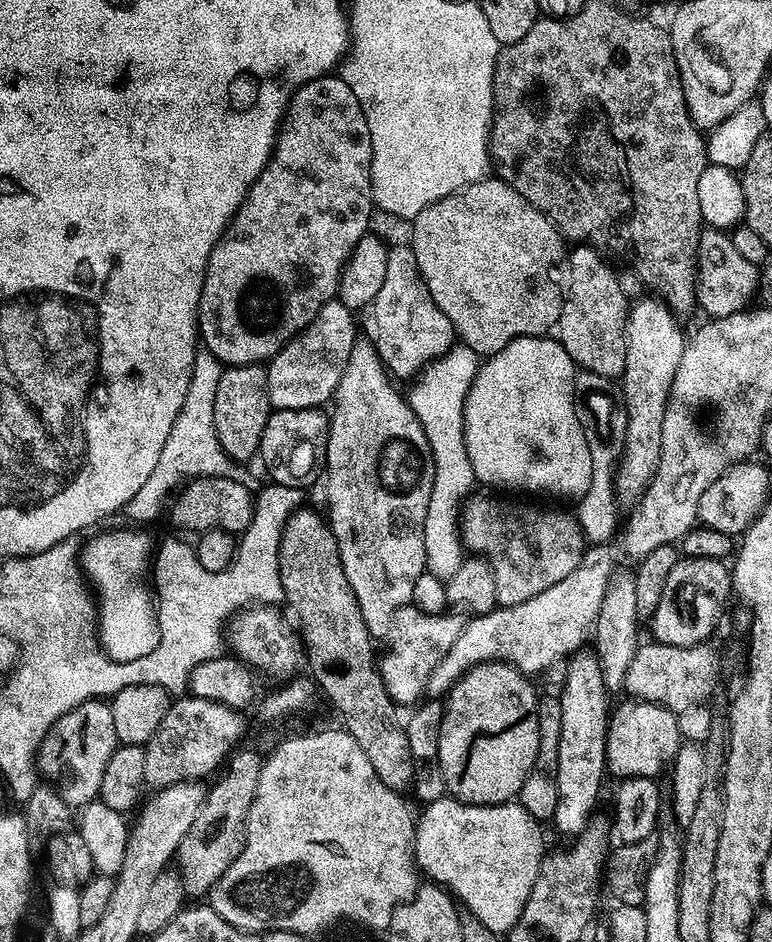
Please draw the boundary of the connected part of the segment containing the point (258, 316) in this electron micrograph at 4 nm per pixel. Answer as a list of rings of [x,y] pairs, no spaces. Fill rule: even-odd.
[[[329,74],[320,76],[317,80],[308,80],[299,88],[288,109],[284,111],[284,118],[278,125],[276,133],[276,147],[272,150],[272,157],[268,165],[258,174],[254,186],[244,195],[240,209],[233,216],[231,224],[224,229],[224,235],[208,255],[206,274],[202,282],[200,295],[200,314],[198,317],[198,336],[203,347],[213,352],[220,359],[221,365],[234,364],[264,364],[271,360],[282,346],[286,346],[304,329],[322,310],[326,302],[337,299],[340,291],[340,275],[354,250],[356,243],[369,231],[368,223],[372,220],[374,205],[372,203],[372,147],[370,146],[370,126],[366,126],[366,114],[362,114],[362,106],[358,98],[354,98],[354,90],[346,86],[346,82],[339,75]]]

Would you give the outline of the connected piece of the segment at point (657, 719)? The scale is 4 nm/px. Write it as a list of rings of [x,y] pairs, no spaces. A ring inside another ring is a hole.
[[[625,699],[625,704],[620,704],[611,709],[608,721],[608,737],[606,738],[606,768],[617,778],[630,776],[651,776],[659,777],[660,768],[667,769],[676,758],[676,751],[681,746],[680,724],[677,713],[669,708],[663,708],[657,704],[651,704],[645,700]]]

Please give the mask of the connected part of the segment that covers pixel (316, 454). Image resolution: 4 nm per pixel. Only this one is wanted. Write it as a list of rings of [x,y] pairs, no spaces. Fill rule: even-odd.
[[[282,408],[268,417],[258,456],[264,459],[275,483],[303,489],[304,484],[314,483],[319,476],[321,479],[326,464],[330,427],[329,417],[322,413],[320,408]]]

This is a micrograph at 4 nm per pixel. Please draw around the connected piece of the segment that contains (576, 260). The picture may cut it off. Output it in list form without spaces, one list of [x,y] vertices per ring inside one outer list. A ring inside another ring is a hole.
[[[587,246],[573,249],[566,256],[568,288],[566,284],[566,295],[560,306],[559,342],[577,369],[593,376],[623,377],[630,300],[624,297],[619,278],[601,253]]]

